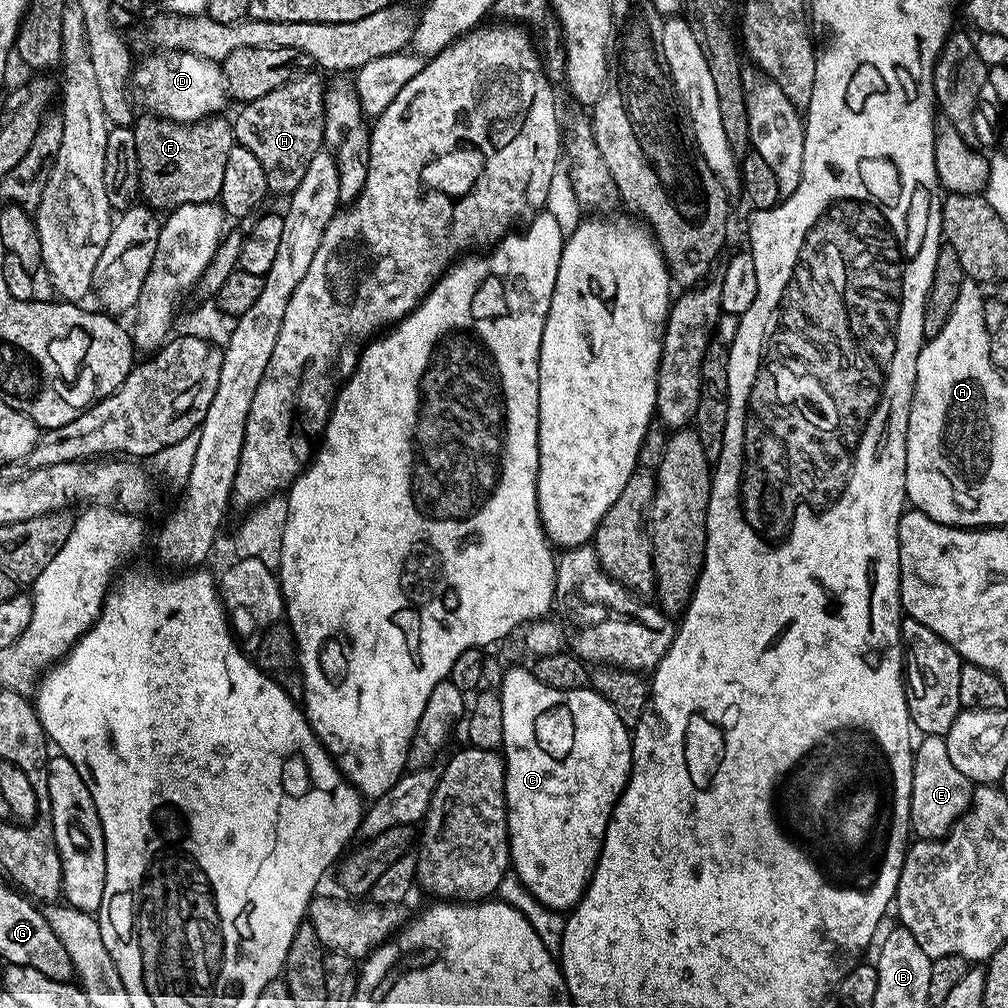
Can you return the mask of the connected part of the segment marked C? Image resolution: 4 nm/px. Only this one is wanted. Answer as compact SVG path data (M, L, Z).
M509 667L503 673L499 693L510 868L538 902L548 908L571 910L592 881L612 811L632 773L630 730L614 714L614 706L591 687L569 692L554 690L538 682L527 667Z

